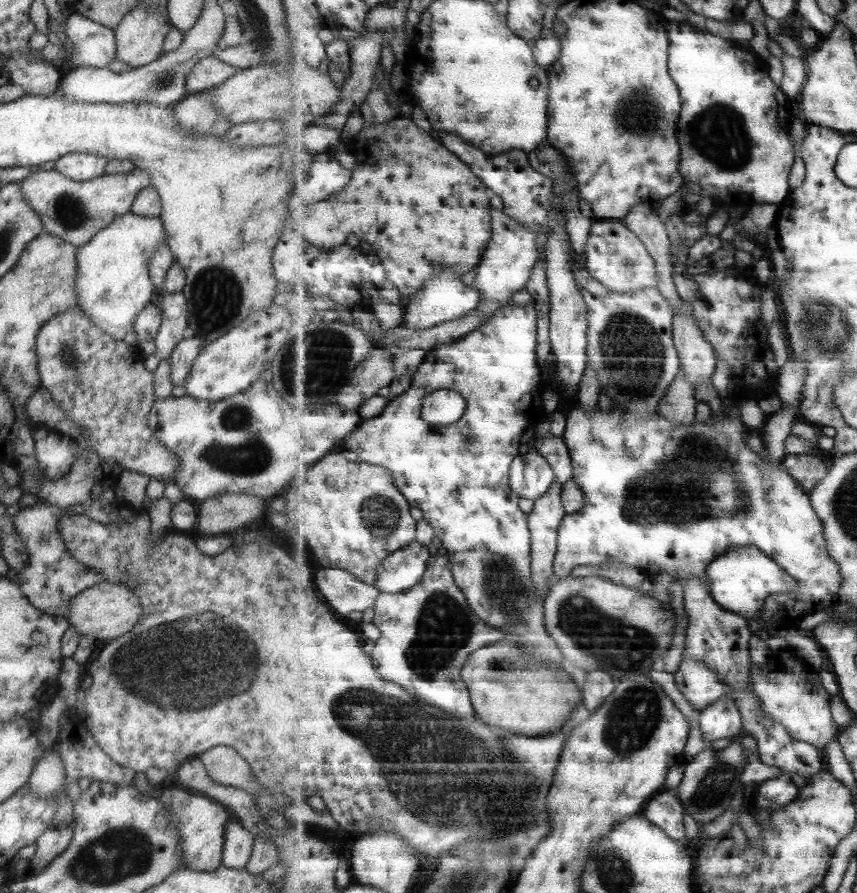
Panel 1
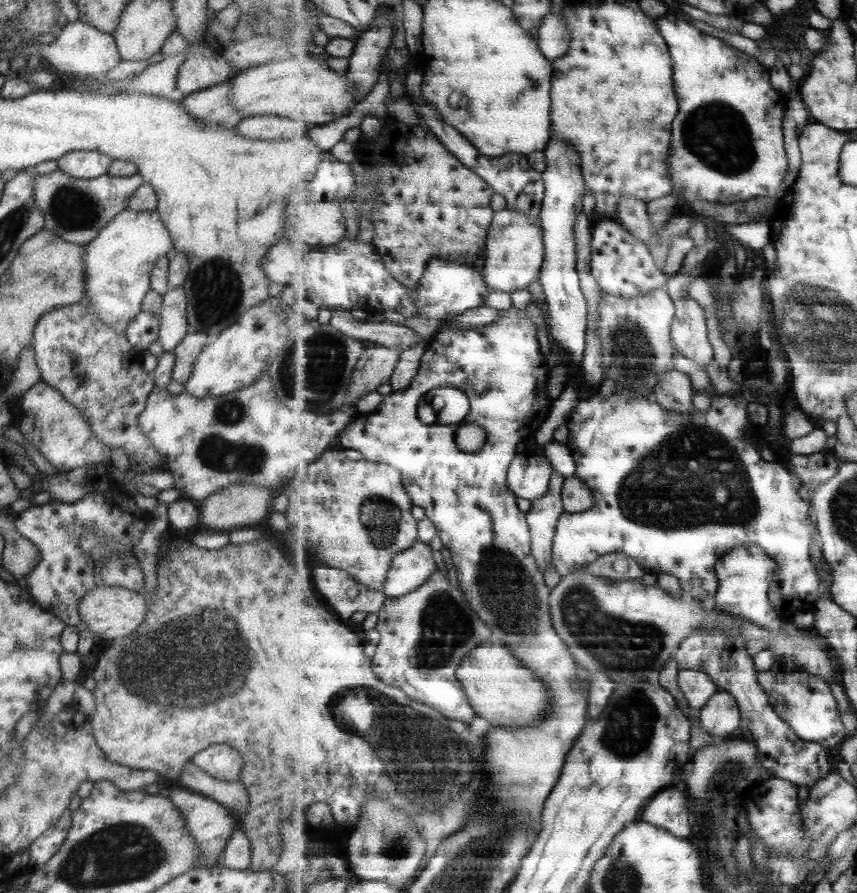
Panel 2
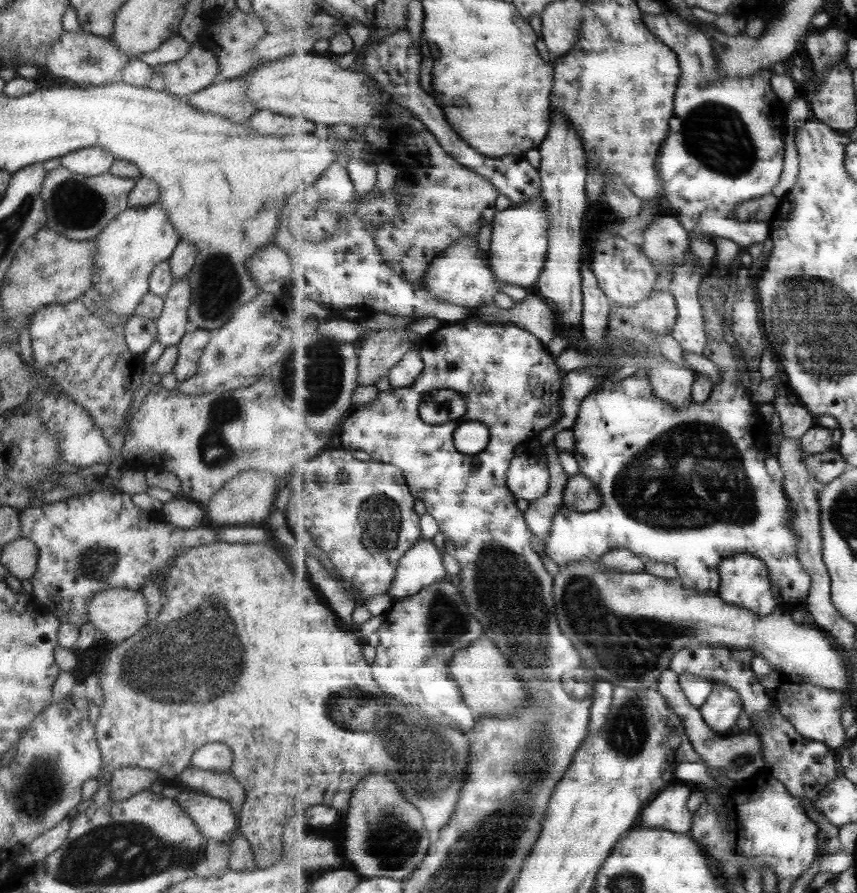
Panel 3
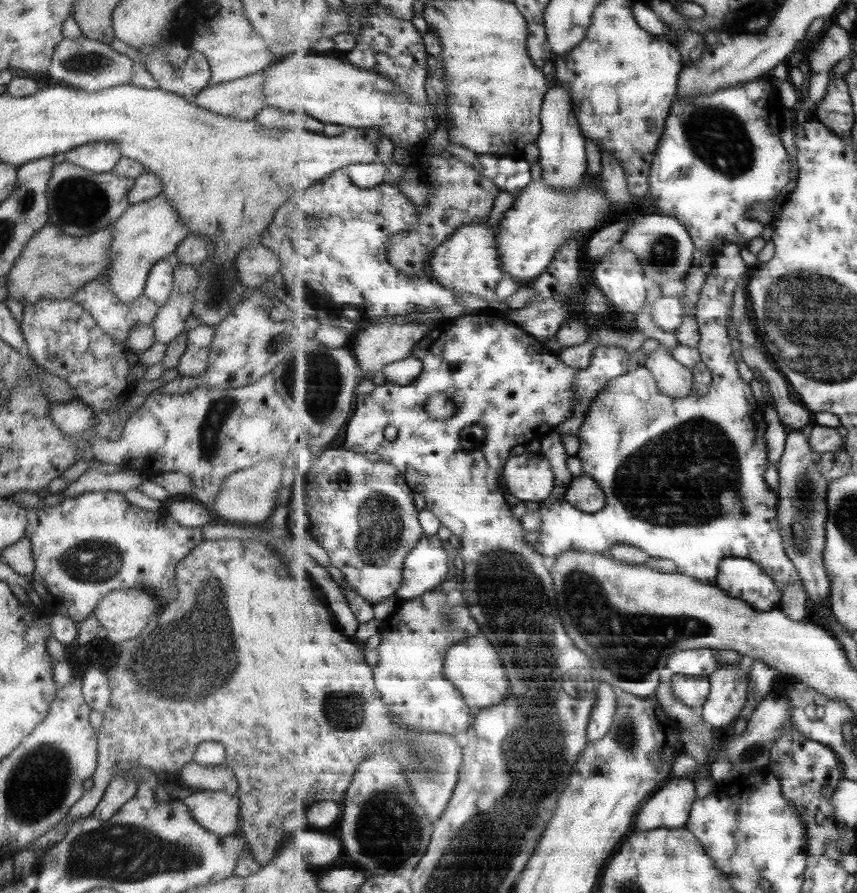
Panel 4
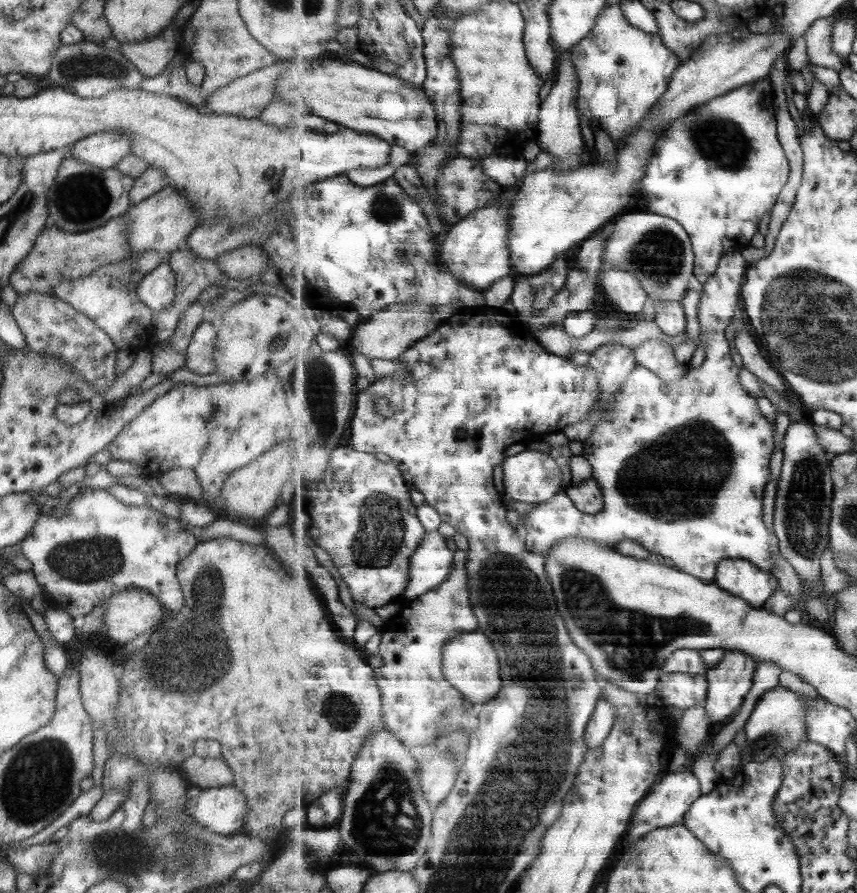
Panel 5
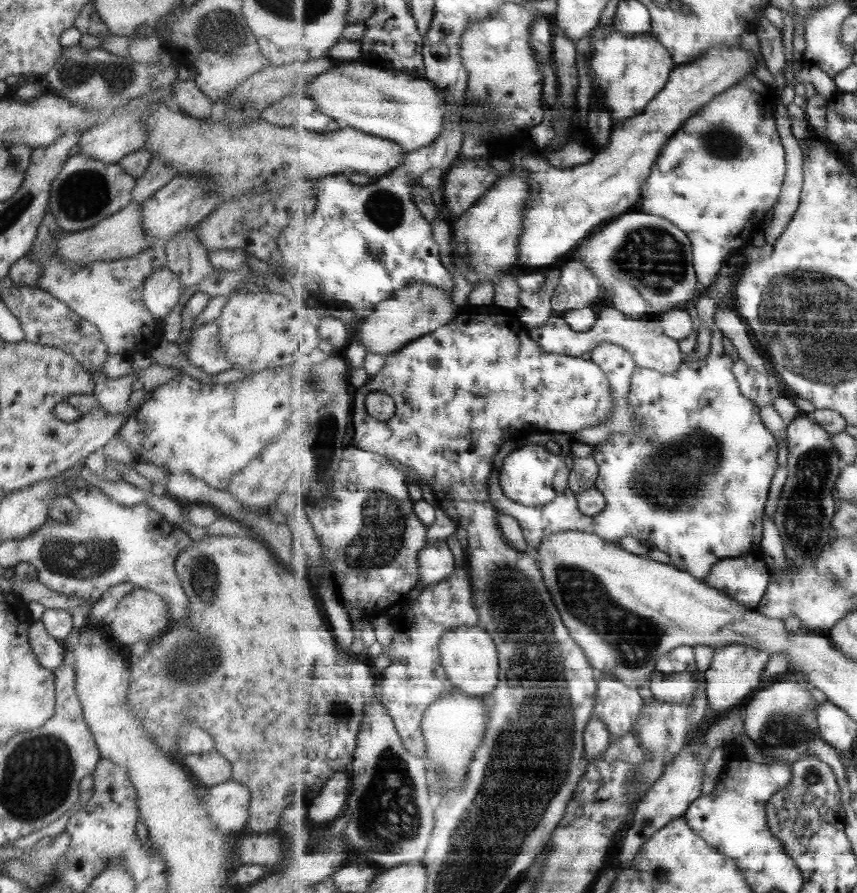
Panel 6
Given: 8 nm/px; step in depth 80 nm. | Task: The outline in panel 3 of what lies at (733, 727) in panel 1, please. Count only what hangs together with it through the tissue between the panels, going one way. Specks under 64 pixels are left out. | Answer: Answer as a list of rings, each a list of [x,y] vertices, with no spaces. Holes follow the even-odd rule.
[[[716,682],[705,705],[700,708],[703,723],[709,725],[716,733],[725,736],[744,710],[742,696],[737,689],[727,684]]]

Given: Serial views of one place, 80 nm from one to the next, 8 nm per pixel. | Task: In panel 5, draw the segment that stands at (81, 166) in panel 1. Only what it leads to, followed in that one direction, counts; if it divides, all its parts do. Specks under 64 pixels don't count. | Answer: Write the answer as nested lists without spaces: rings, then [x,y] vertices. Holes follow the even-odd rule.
[[[119,132],[89,134],[87,138],[72,144],[71,158],[99,170],[115,168],[121,159],[129,155],[129,143],[131,140],[127,138],[127,134]]]

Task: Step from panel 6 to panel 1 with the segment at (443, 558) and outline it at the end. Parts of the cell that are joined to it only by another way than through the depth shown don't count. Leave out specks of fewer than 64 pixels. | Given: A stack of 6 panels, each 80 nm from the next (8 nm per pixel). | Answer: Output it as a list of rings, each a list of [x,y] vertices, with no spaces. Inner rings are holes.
[[[415,539],[405,549],[394,552],[383,561],[375,586],[387,594],[399,594],[417,586],[428,571],[429,547]]]

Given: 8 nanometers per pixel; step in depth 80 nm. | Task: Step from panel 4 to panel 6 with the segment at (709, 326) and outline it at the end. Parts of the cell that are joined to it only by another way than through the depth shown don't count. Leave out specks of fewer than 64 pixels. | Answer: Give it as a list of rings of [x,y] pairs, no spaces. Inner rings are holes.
[[[740,254],[730,256],[716,282],[702,289],[696,300],[695,306],[701,320],[712,328],[712,347],[704,360],[684,362],[679,370],[671,374],[645,367],[635,369],[629,402],[636,416],[636,428],[628,434],[614,434],[603,444],[593,446],[593,457],[600,466],[596,488],[605,495],[608,502],[601,514],[594,517],[583,515],[577,498],[570,489],[543,506],[519,504],[507,498],[504,493],[500,485],[500,471],[491,471],[490,499],[501,513],[518,521],[529,553],[535,554],[538,551],[543,537],[559,531],[590,532],[614,543],[619,543],[625,536],[633,536],[649,550],[663,550],[670,554],[675,567],[703,580],[723,559],[743,555],[763,557],[761,546],[765,504],[779,470],[778,440],[763,422],[762,409],[742,393],[736,373],[737,363],[723,353],[724,334],[715,322],[715,315],[725,307],[737,309],[735,288],[740,270],[745,265]]]

